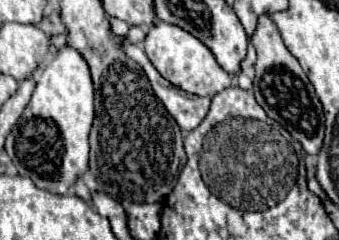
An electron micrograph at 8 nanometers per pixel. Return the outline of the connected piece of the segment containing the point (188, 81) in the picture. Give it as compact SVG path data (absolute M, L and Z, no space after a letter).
M155 21L143 39L143 49L149 61L153 63L153 67L169 83L173 83L175 87L187 93L213 97L215 93L233 85L233 77L217 63L217 59L213 59L213 53L209 51L209 47L205 47L205 43L201 43L199 39L193 39L193 35L189 35L185 29L177 25Z

